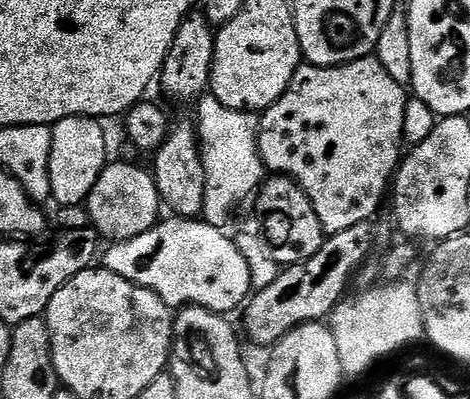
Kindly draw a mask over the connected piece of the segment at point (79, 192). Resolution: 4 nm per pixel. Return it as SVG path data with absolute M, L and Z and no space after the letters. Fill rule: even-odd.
M76 115L52 124L49 168L51 169L51 199L52 202L55 201L57 207L84 204L89 198L91 189L95 189L95 181L99 181L99 173L107 166L105 131L97 123L100 122L96 118Z

